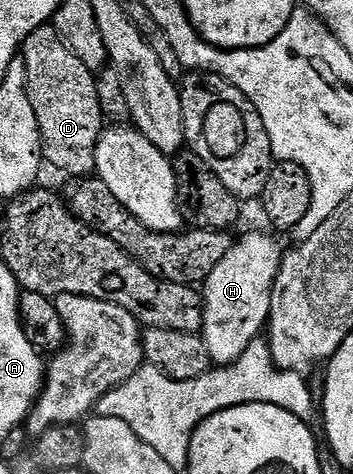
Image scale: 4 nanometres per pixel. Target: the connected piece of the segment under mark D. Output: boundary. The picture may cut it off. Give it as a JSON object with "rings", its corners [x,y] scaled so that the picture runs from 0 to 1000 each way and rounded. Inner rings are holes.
{"rings":[[[147,55],[91,68],[54,118],[71,131],[76,207],[88,207],[88,232],[99,232],[110,257],[125,344],[187,363],[181,369],[195,376],[255,369],[275,352],[269,316],[292,276],[275,160],[212,122]]]}

